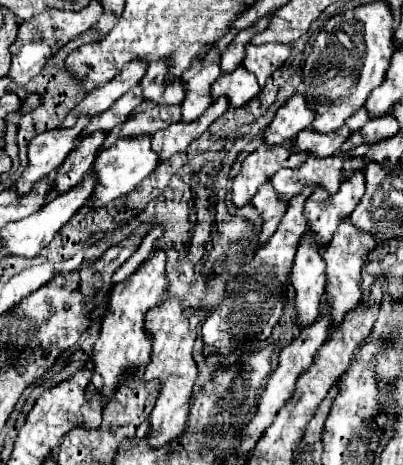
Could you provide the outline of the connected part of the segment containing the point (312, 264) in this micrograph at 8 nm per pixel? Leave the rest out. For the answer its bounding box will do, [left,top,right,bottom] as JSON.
[290,232,326,326]

